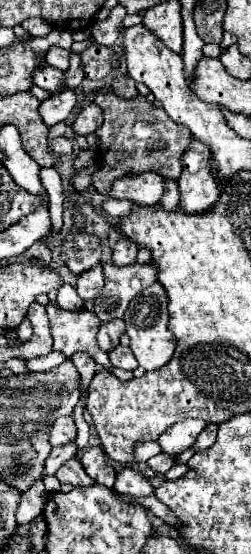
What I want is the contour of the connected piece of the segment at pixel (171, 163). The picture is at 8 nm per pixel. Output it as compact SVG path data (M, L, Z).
M109 90L105 94L97 94L93 102L103 110L105 118L95 132L99 138L99 158L103 162L103 166L93 174L93 186L99 194L107 196L113 180L127 174L157 172L175 180L181 176L181 156L191 144L191 134L185 126L173 122L163 108L155 108L141 94L125 100L117 98L117 94Z

